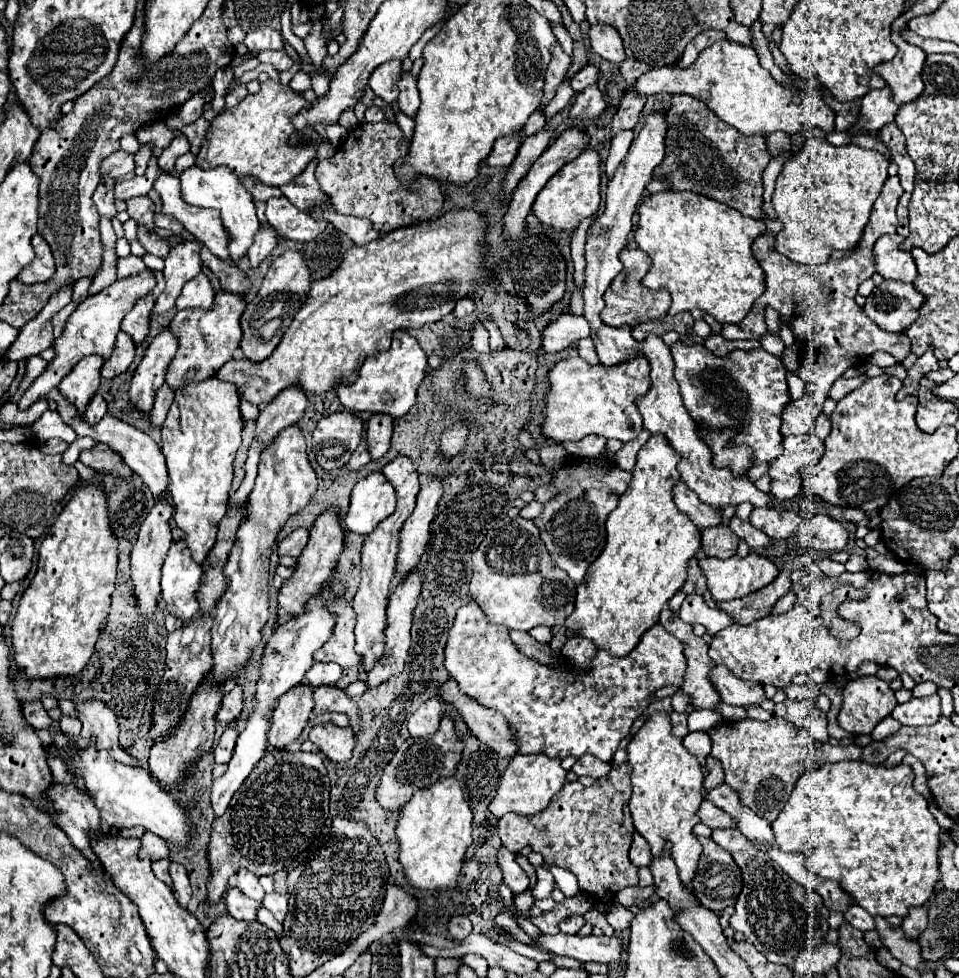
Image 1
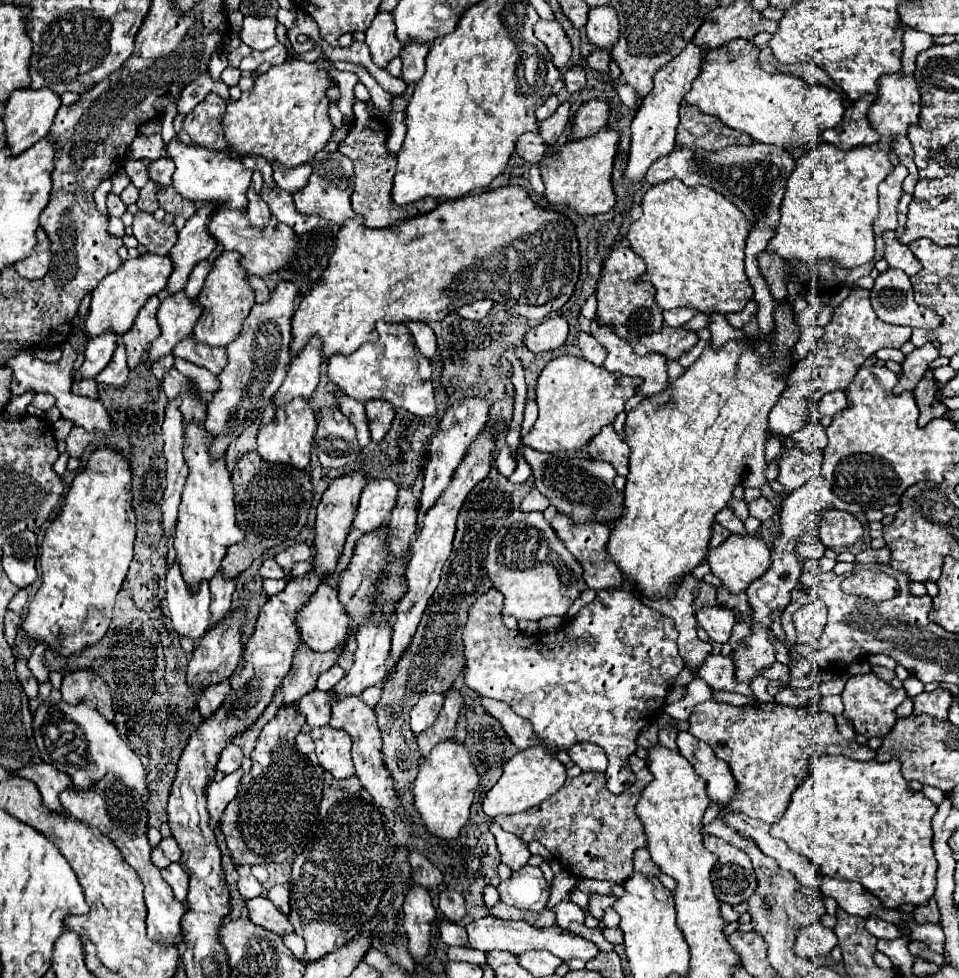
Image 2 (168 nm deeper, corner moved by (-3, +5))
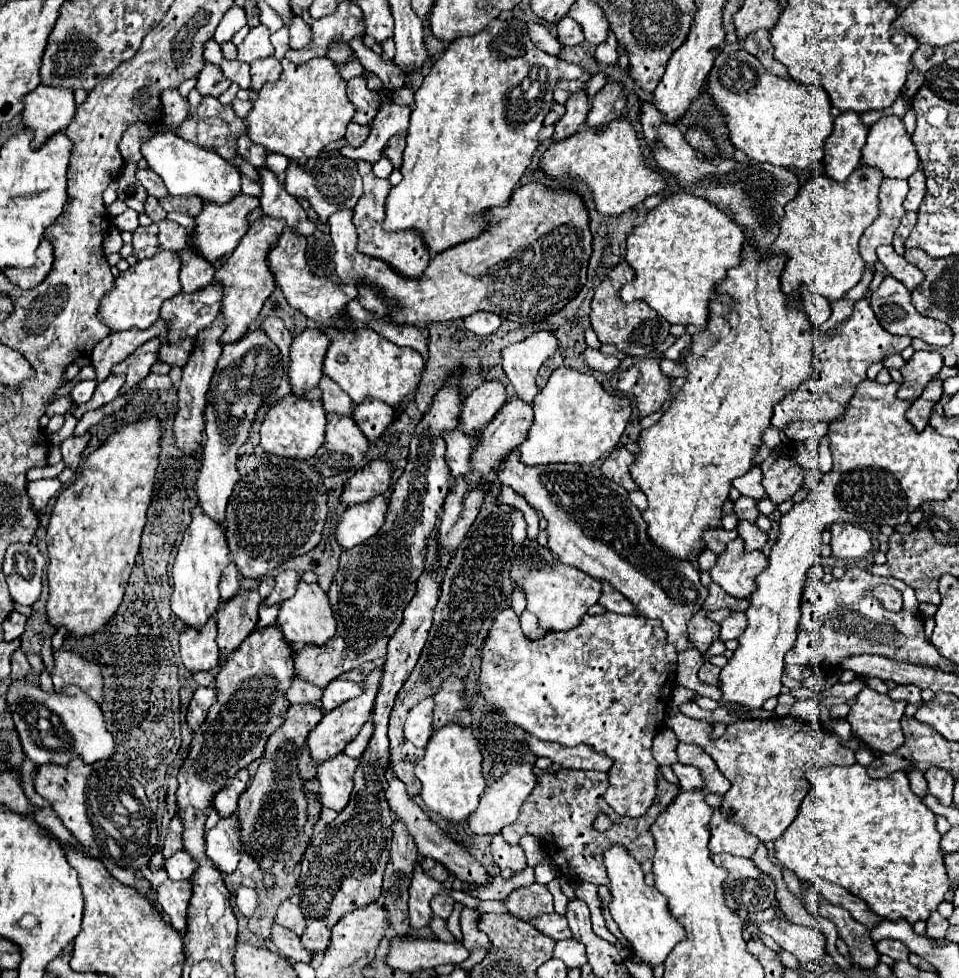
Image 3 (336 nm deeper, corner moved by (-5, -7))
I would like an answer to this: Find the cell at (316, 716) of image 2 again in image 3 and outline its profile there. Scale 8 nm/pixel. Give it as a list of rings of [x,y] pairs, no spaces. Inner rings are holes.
[[[300,679],[292,681],[292,687],[288,689],[288,701],[290,703],[312,703],[318,705],[322,699],[322,689],[316,685],[308,685]]]

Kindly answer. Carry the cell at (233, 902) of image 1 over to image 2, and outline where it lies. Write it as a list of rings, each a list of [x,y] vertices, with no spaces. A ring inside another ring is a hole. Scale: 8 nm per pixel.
[[[264,895],[246,901],[246,905],[248,905],[248,911],[250,911],[250,919],[256,925],[260,925],[260,927],[264,927],[268,931],[274,931],[276,935],[286,935],[286,933],[294,931],[288,917],[284,913],[280,913],[272,905],[272,901],[266,899]]]

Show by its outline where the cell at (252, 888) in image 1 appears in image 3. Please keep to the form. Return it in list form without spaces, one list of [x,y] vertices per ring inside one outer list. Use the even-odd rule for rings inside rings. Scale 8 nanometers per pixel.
[[[240,887],[238,889],[236,905],[238,905],[238,909],[240,909],[242,915],[252,917],[254,911],[256,911],[256,903],[258,903],[258,895],[256,895],[254,889],[248,889],[248,887]]]

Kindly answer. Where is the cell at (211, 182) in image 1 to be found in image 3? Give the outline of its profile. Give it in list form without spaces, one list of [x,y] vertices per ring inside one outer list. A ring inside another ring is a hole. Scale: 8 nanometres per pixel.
[[[170,131],[156,133],[148,141],[144,141],[142,155],[148,161],[150,169],[162,177],[170,195],[176,195],[176,197],[196,195],[204,203],[224,205],[242,191],[240,169],[236,169],[230,161],[224,161],[216,151],[210,151],[210,149],[204,149],[190,141],[184,141],[182,137],[176,137]]]

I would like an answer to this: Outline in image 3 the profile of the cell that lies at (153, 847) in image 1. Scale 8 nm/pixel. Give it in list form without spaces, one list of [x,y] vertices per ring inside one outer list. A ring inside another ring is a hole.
[[[176,851],[170,859],[166,859],[166,873],[170,879],[190,879],[196,869],[196,861],[186,851]]]

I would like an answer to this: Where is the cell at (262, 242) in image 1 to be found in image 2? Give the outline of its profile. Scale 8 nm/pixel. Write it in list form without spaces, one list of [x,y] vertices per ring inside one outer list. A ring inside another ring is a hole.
[[[250,185],[246,197],[248,197],[246,217],[250,219],[252,225],[256,225],[256,227],[264,227],[264,225],[268,223],[268,219],[270,219],[270,209],[268,209],[268,205],[260,199],[260,195],[258,195],[256,189],[254,189],[254,185]]]

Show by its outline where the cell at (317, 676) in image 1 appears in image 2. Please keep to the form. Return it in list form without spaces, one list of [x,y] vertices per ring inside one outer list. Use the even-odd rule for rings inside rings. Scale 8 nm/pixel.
[[[334,665],[334,667],[330,667],[326,673],[322,673],[322,675],[320,675],[316,689],[320,689],[320,691],[332,691],[332,689],[334,689],[334,685],[336,685],[342,677],[344,677],[342,667]]]

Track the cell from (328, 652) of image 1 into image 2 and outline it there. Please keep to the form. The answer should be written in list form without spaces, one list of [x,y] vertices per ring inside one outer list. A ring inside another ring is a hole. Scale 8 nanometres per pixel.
[[[320,583],[308,603],[298,611],[296,625],[302,641],[312,651],[326,653],[346,645],[350,619],[338,601],[338,591]]]

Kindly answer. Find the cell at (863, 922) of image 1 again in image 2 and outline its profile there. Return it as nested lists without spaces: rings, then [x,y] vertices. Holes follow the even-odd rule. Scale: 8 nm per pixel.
[[[876,917],[866,919],[866,929],[878,939],[888,939],[890,941],[890,939],[902,937],[902,931],[896,925],[890,925],[890,923],[886,923],[882,919],[876,919]]]

